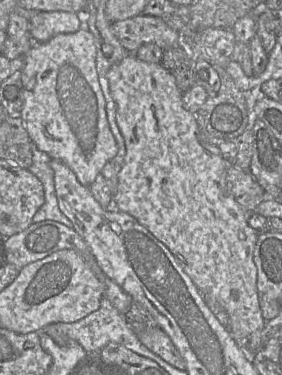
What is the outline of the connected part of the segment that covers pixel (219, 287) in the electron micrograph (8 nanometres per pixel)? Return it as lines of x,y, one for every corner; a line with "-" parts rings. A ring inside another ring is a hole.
129,54
121,62
109,69
107,78
111,96
116,104
116,123
125,143
124,163
118,175
118,185
113,195
113,206
133,216
170,250
185,273
191,278
213,314
223,311
227,314
227,329
240,346
240,343
245,343
250,335
261,331
266,324
259,305
257,267
254,262
254,249
259,233
248,224
249,214
254,212
245,211
229,191
226,182
227,165
219,148
210,144
202,135
196,121
196,115
187,111
183,106
183,93
178,89
174,76
161,63
144,62
139,60
134,54

